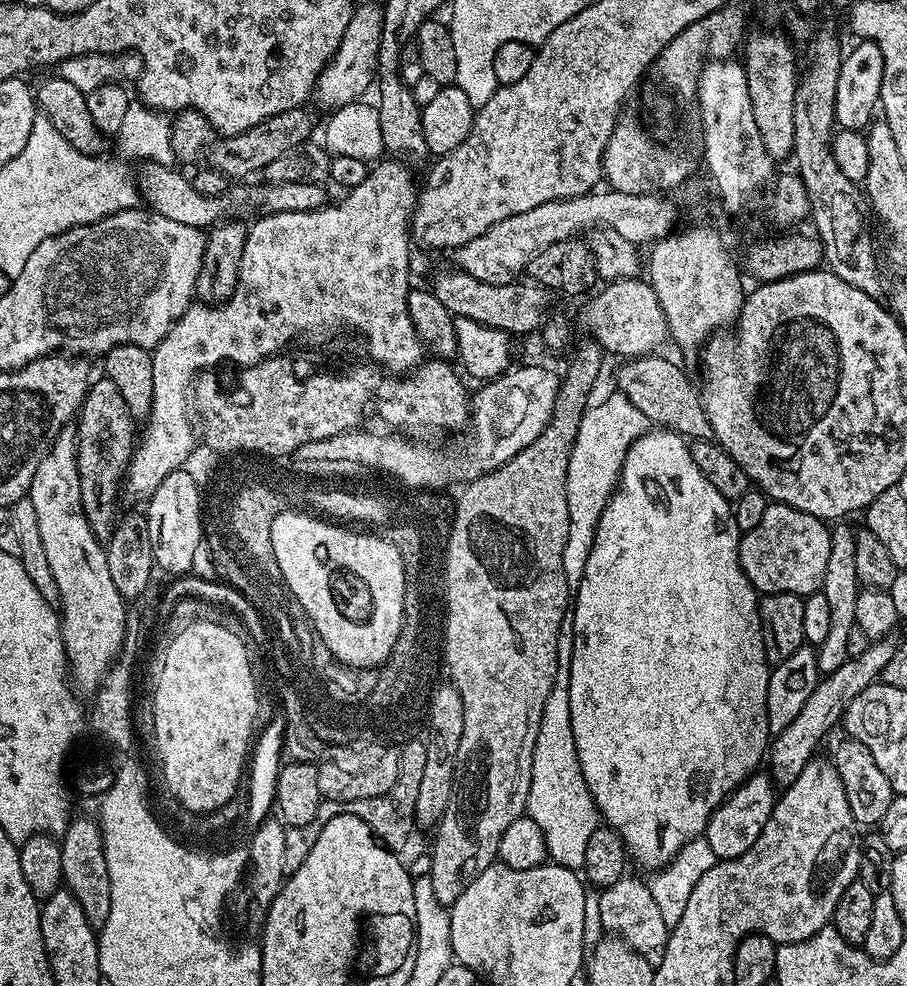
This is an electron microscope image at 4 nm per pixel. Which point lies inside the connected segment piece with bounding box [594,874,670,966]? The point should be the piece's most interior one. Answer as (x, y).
(627, 909)

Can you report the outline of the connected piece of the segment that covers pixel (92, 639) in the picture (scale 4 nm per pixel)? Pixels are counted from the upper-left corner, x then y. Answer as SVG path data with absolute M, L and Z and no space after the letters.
M75 427L63 428L38 462L27 499L34 502L38 534L42 534L46 562L50 562L50 570L58 586L58 608L62 613L60 633L64 639L64 652L68 655L71 683L79 691L81 688L89 694L95 693L124 644L129 613L124 610L124 597L118 594L110 578L105 545L90 530L90 522L86 522L86 514L82 510Z

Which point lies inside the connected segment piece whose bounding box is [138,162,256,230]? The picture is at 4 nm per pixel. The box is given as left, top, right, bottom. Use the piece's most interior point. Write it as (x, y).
(167, 192)

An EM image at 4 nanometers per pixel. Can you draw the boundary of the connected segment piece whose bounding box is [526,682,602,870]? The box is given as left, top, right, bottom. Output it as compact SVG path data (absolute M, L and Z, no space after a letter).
M558 682L552 687L550 698L546 698L546 706L542 710L538 742L534 742L534 766L526 814L538 822L538 826L542 826L548 860L553 865L573 870L583 869L590 834L594 834L602 817L596 810L596 803L586 786L586 778L578 762L574 730L570 726L570 694L564 682Z

